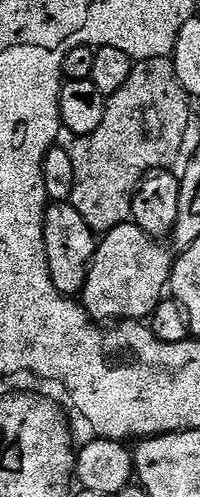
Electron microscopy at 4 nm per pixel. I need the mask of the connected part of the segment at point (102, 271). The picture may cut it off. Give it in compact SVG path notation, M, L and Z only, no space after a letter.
M131 220L121 224L114 233L105 234L99 239L96 254L92 257L92 267L88 270L86 284L82 291L84 311L88 313L93 323L104 324L107 318L113 324L151 319L154 308L158 308L161 298L165 297L172 281L174 254L171 254L164 245L163 241L142 232L142 228L138 228Z

